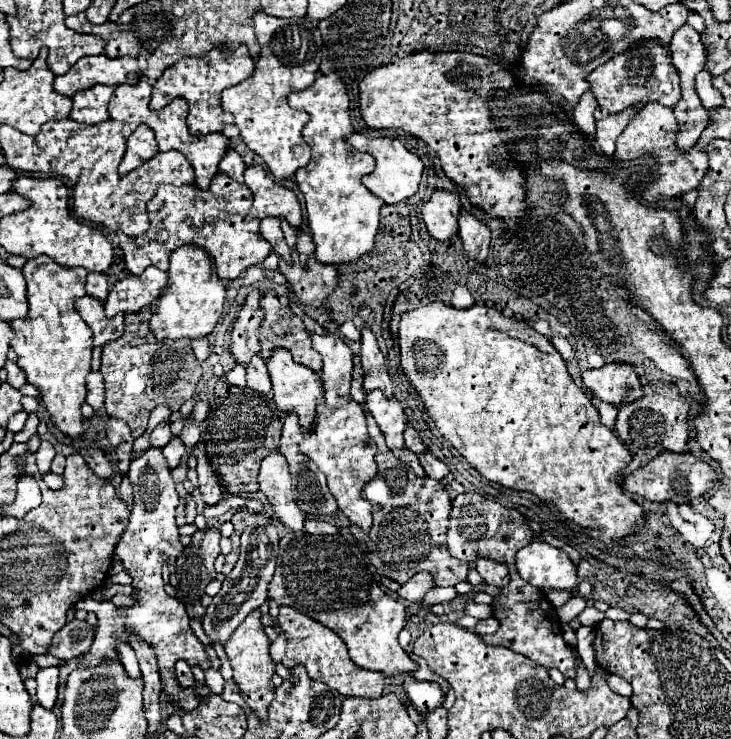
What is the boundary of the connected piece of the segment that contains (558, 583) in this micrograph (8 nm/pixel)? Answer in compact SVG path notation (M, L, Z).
M534 540L516 554L516 568L522 580L538 590L574 590L578 586L576 566L564 550Z

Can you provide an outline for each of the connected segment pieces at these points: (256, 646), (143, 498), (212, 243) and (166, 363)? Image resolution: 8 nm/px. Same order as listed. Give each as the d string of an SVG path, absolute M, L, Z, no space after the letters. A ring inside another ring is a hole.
M260 610L252 612L230 636L230 640L224 644L226 656L234 668L234 680L240 688L240 694L244 702L252 708L252 712L266 722L268 720L268 706L274 698L274 684L272 684L272 674L274 674L274 664L270 658L270 640L266 638L262 624L260 624Z
M150 448L142 456L136 456L130 464L128 478L134 486L134 506L130 512L128 526L124 534L118 540L116 546L116 558L124 566L124 572L132 576L132 606L124 608L114 608L108 602L100 602L96 606L96 618L98 626L94 632L94 642L90 650L80 658L80 668L94 668L104 660L118 660L118 644L128 642L130 634L138 634L142 642L150 644L156 652L156 662L160 670L160 682L162 682L162 692L168 702L176 702L180 710L190 712L198 706L198 698L190 688L182 688L174 664L178 660L188 662L188 666L200 666L202 670L208 670L212 664L208 660L208 654L204 650L204 644L194 636L190 630L190 618L176 598L170 598L164 592L164 582L162 582L162 558L164 556L180 556L182 554L182 544L180 544L180 534L176 526L176 506L180 502L172 474L166 466L166 458L162 456L160 448Z
M218 172L204 192L198 186L172 186L164 184L156 192L156 196L148 202L146 210L150 216L150 228L146 234L138 238L120 236L120 248L124 250L124 262L130 274L140 276L148 266L156 266L160 270L168 270L170 252L180 248L182 244L194 244L206 250L216 266L216 274L220 280L238 278L248 266L262 264L270 254L268 242L260 238L258 224L244 222L252 206L252 192L248 186L238 184L230 176Z
M150 306L138 312L126 314L126 330L116 342L108 342L102 348L102 368L106 384L106 414L110 418L122 418L130 430L132 438L146 432L148 416L158 404L168 404L174 412L194 396L196 384L202 378L200 362L196 360L190 340L164 340L156 342L148 328Z

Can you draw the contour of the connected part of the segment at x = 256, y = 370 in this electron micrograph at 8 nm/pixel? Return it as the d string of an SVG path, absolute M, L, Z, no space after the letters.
M254 356L250 366L246 368L248 374L248 388L252 388L258 394L268 394L270 392L270 378L268 378L268 370L266 364L260 360L260 356Z

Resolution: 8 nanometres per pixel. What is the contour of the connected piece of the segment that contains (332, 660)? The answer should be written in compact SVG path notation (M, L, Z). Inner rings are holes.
M280 608L278 624L280 624L282 632L286 634L286 642L288 642L286 654L282 660L282 664L286 668L294 668L294 666L302 664L302 666L306 666L306 672L312 680L328 684L342 696L358 696L358 698L380 698L382 696L384 674L356 668L356 664L348 658L346 644L340 640L340 636L336 632L332 632L330 628L322 626L320 622L316 622L310 616L304 616L292 608Z

